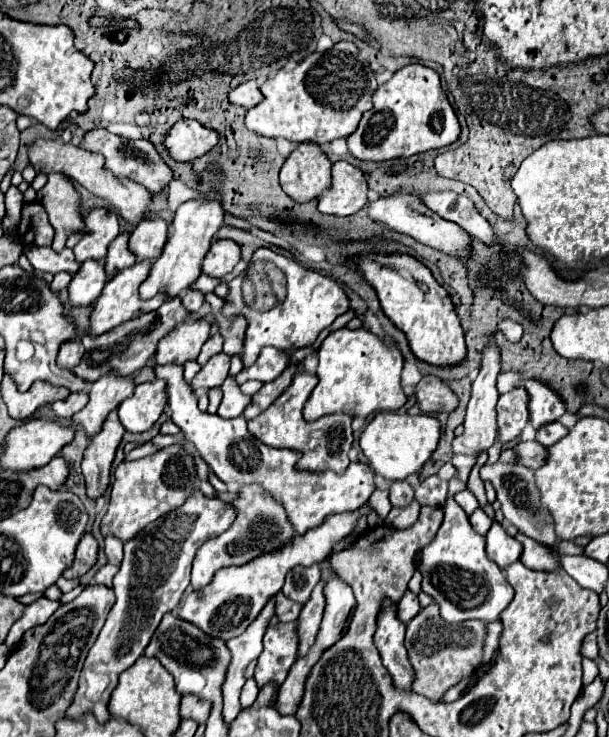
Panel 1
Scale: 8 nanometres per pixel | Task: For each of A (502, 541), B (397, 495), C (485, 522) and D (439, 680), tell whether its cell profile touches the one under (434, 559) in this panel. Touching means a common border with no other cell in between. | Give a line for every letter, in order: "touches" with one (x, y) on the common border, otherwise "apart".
A: touches (488, 556)
B: apart
C: touches (472, 527)
D: touches (455, 622)

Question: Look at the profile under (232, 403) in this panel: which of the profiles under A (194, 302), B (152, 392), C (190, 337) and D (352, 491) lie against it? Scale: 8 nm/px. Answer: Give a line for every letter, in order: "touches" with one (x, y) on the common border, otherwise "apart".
A: apart
B: apart
C: apart
D: touches (227, 418)

